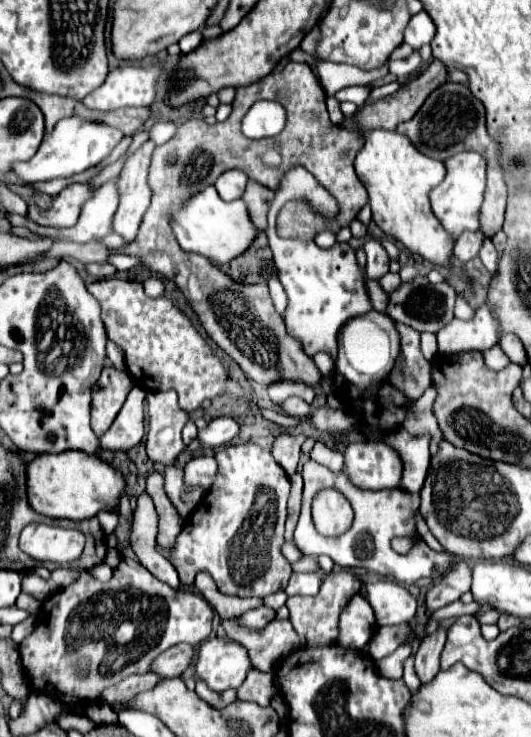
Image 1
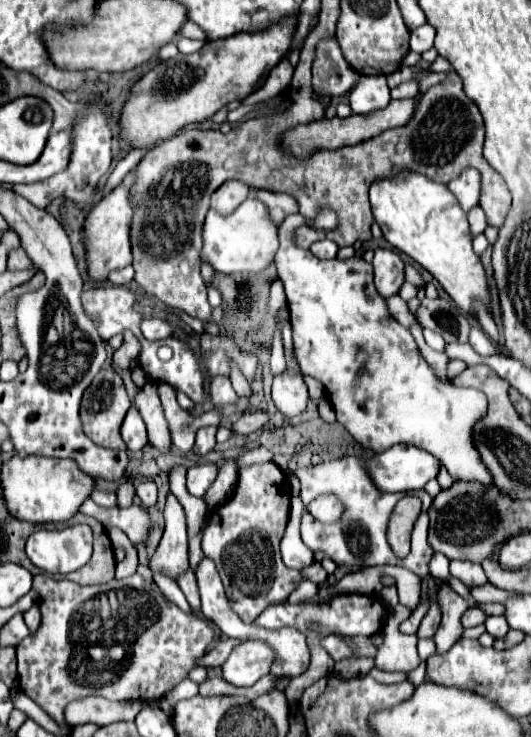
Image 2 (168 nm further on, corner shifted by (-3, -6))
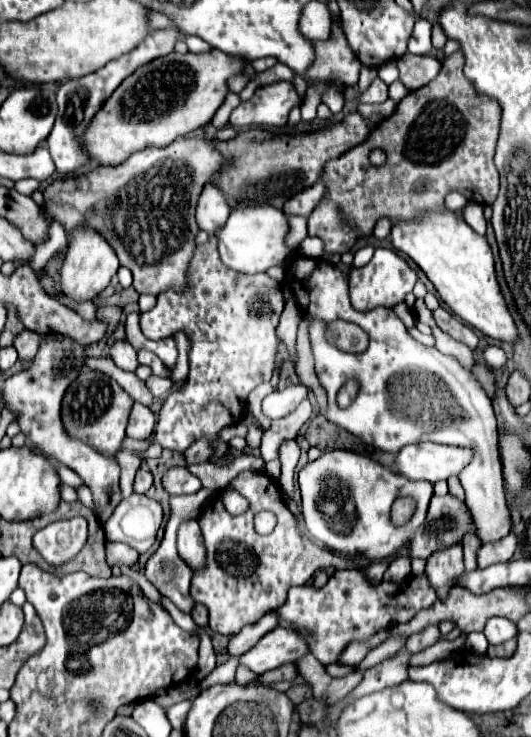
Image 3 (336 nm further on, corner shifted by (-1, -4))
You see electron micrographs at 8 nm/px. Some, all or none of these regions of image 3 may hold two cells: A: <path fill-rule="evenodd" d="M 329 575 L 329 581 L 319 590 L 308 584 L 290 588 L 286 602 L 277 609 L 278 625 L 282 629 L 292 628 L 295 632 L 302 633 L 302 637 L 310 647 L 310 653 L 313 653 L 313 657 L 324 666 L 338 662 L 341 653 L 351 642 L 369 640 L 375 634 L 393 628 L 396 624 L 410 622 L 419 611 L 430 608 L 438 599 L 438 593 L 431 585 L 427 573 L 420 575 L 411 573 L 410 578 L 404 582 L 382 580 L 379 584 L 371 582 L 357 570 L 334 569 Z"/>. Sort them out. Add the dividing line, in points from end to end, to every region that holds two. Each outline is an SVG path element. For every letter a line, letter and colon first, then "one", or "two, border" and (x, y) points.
A: one

